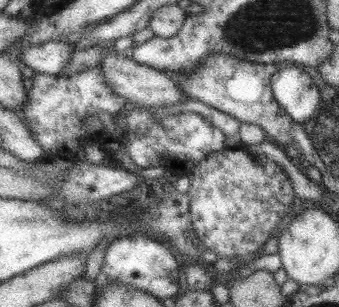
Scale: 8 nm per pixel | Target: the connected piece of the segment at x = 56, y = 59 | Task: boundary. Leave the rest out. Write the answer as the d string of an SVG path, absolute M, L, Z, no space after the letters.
M63 40L43 42L21 50L23 64L32 68L36 73L60 75L68 59L73 56L75 45Z

